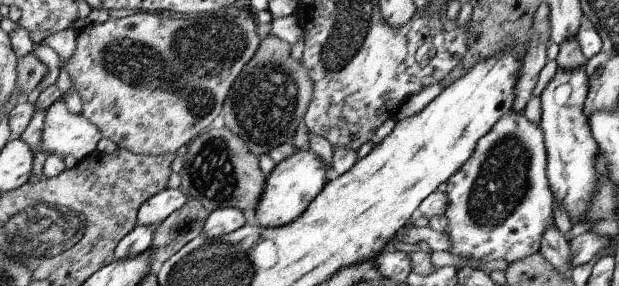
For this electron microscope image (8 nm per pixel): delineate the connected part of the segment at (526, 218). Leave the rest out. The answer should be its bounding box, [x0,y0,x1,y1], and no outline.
[444,112,554,264]

